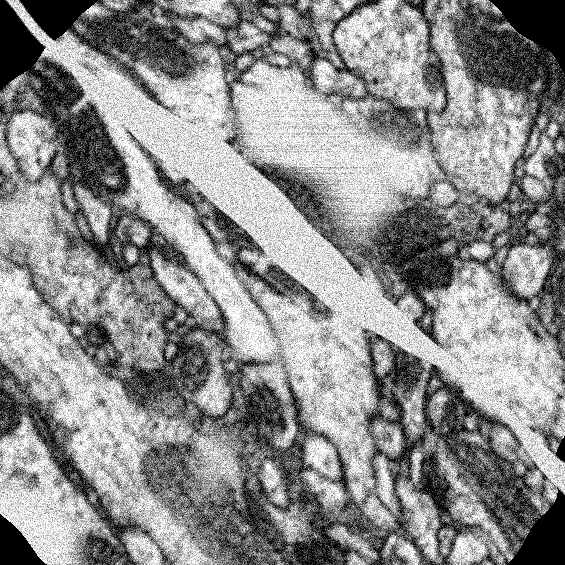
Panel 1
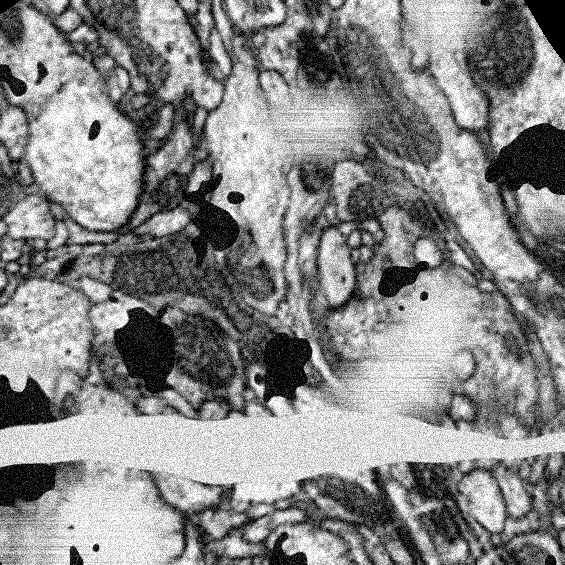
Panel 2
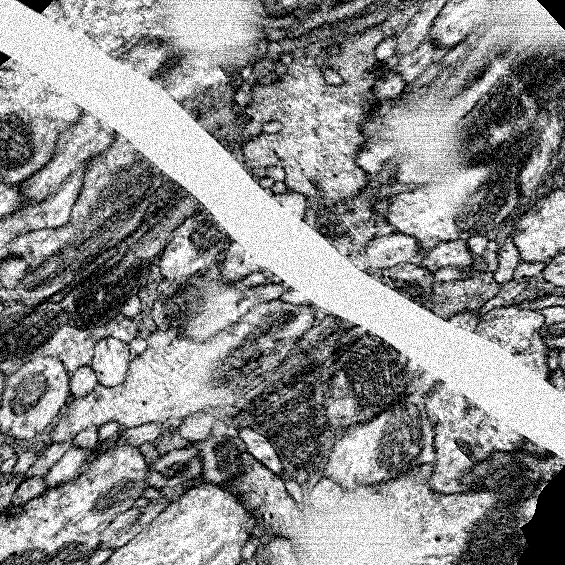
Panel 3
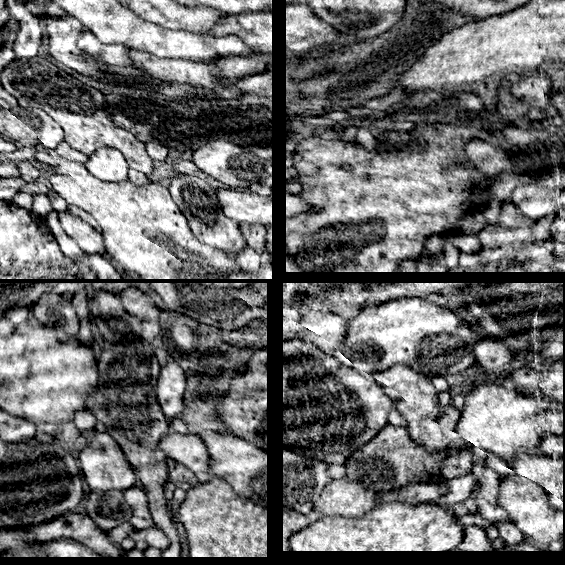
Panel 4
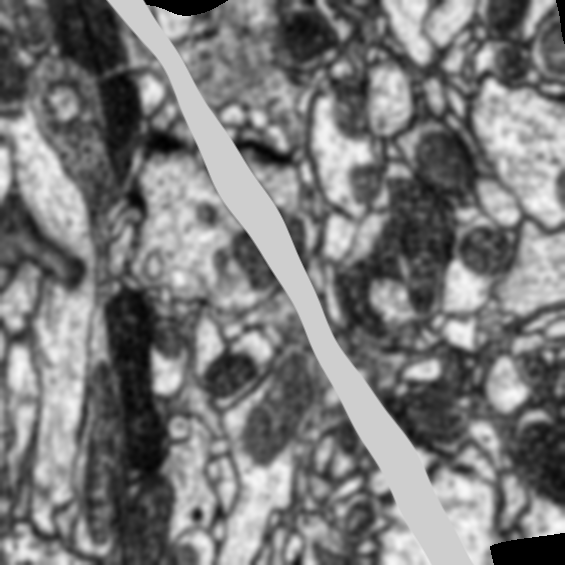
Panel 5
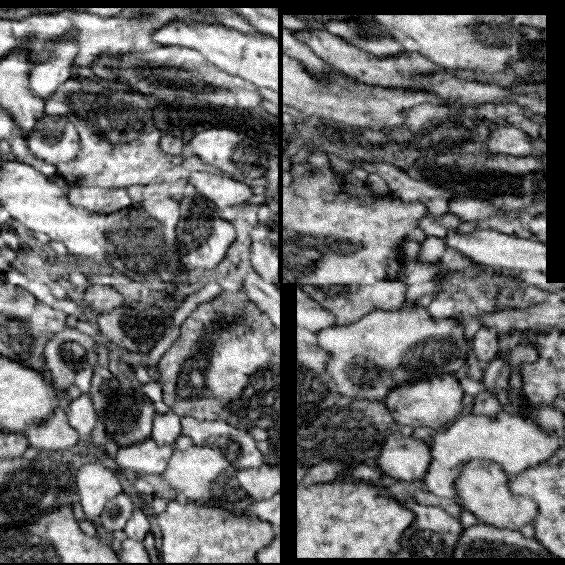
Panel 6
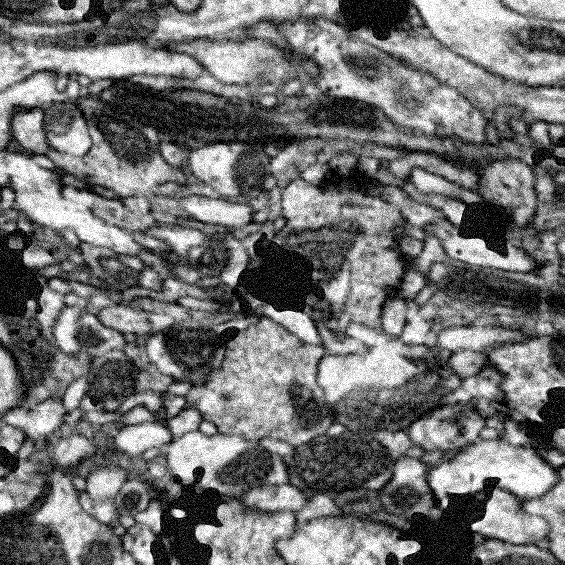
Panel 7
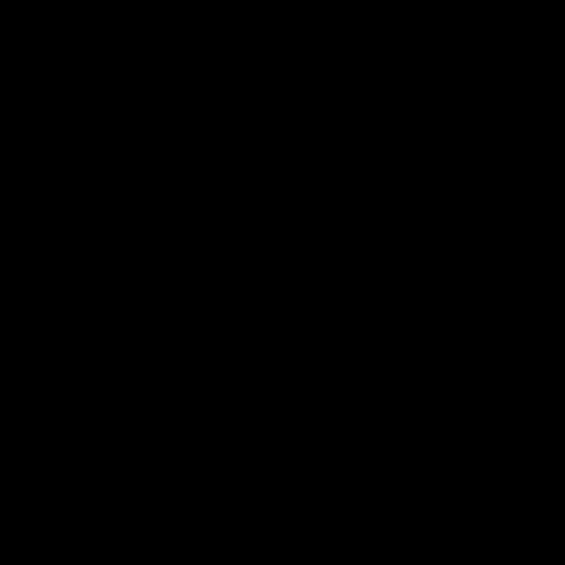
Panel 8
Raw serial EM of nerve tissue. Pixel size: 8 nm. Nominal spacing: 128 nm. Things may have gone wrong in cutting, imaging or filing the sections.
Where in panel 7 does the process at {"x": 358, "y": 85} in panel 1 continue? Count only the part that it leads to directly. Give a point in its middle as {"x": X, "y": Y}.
{"x": 279, "y": 498}

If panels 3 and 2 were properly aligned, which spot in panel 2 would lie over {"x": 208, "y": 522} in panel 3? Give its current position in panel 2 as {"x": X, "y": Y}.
{"x": 85, "y": 154}

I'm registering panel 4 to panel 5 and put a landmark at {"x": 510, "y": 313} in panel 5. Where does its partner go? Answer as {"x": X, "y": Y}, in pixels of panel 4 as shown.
{"x": 184, "y": 499}

